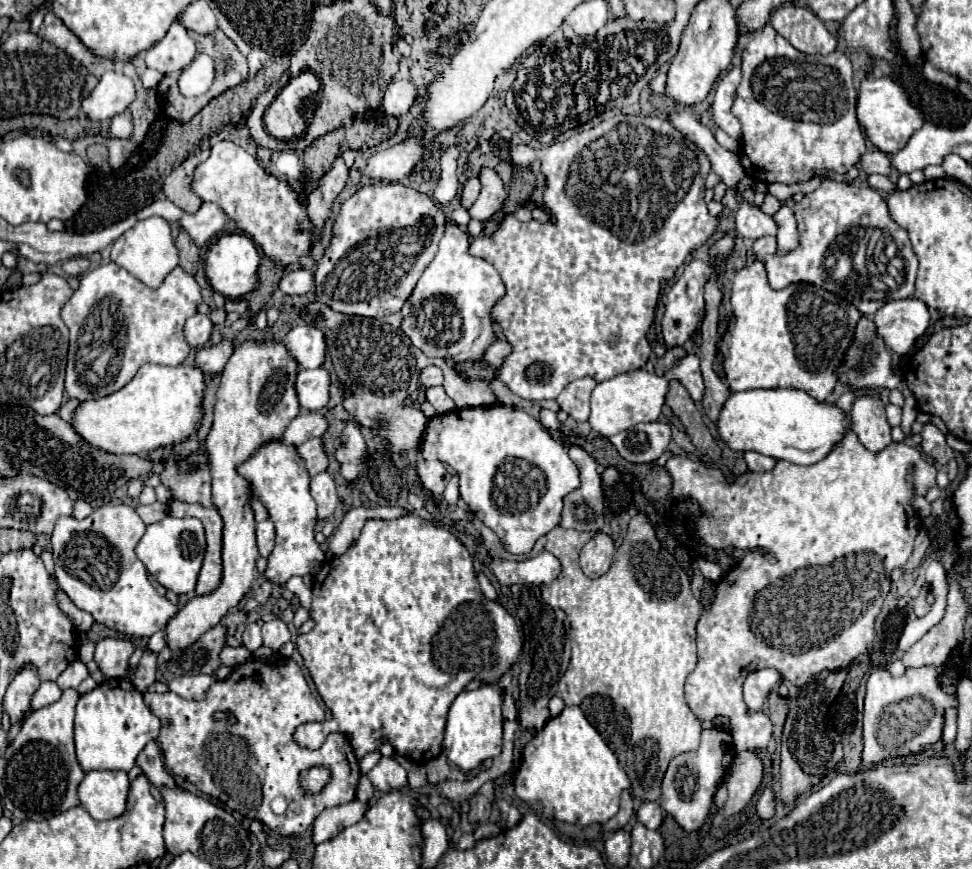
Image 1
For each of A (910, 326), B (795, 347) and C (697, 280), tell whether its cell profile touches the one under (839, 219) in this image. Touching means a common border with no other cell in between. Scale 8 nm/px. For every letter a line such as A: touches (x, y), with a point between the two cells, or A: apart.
A: touches (891, 301)
B: touches (809, 283)
C: apart

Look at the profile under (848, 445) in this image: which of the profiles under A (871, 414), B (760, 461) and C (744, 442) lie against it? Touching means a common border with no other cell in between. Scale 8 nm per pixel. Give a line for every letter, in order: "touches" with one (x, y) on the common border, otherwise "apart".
A: touches (865, 446)
B: touches (762, 471)
C: touches (816, 461)

